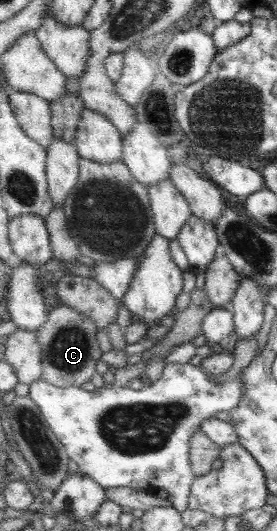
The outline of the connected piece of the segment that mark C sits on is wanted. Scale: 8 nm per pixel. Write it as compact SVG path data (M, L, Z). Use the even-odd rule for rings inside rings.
M63 304L49 312L48 321L37 331L37 336L43 345L43 379L52 385L82 387L86 381L92 382L96 373L96 365L102 357L102 349L96 337L98 329L91 317Z

